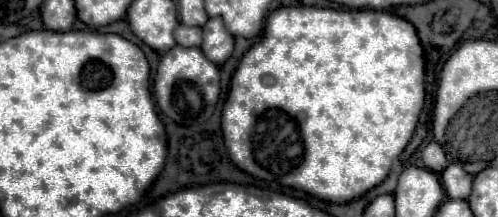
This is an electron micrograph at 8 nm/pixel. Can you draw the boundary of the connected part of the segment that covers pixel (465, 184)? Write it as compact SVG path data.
M450 163L442 173L442 183L450 199L468 199L472 189L472 175L466 173L458 163Z

